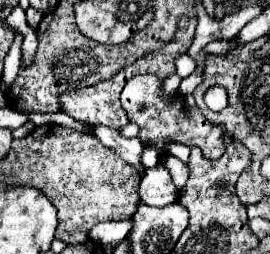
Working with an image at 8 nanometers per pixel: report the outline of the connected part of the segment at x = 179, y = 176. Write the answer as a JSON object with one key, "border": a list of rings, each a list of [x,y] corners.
{"border":[[[167,156],[167,160],[159,160],[159,164],[165,164],[171,170],[171,178],[177,184],[177,190],[181,191],[181,188],[183,188],[181,184],[185,184],[187,178],[189,178],[189,168],[181,160],[177,160],[173,156]]]}

